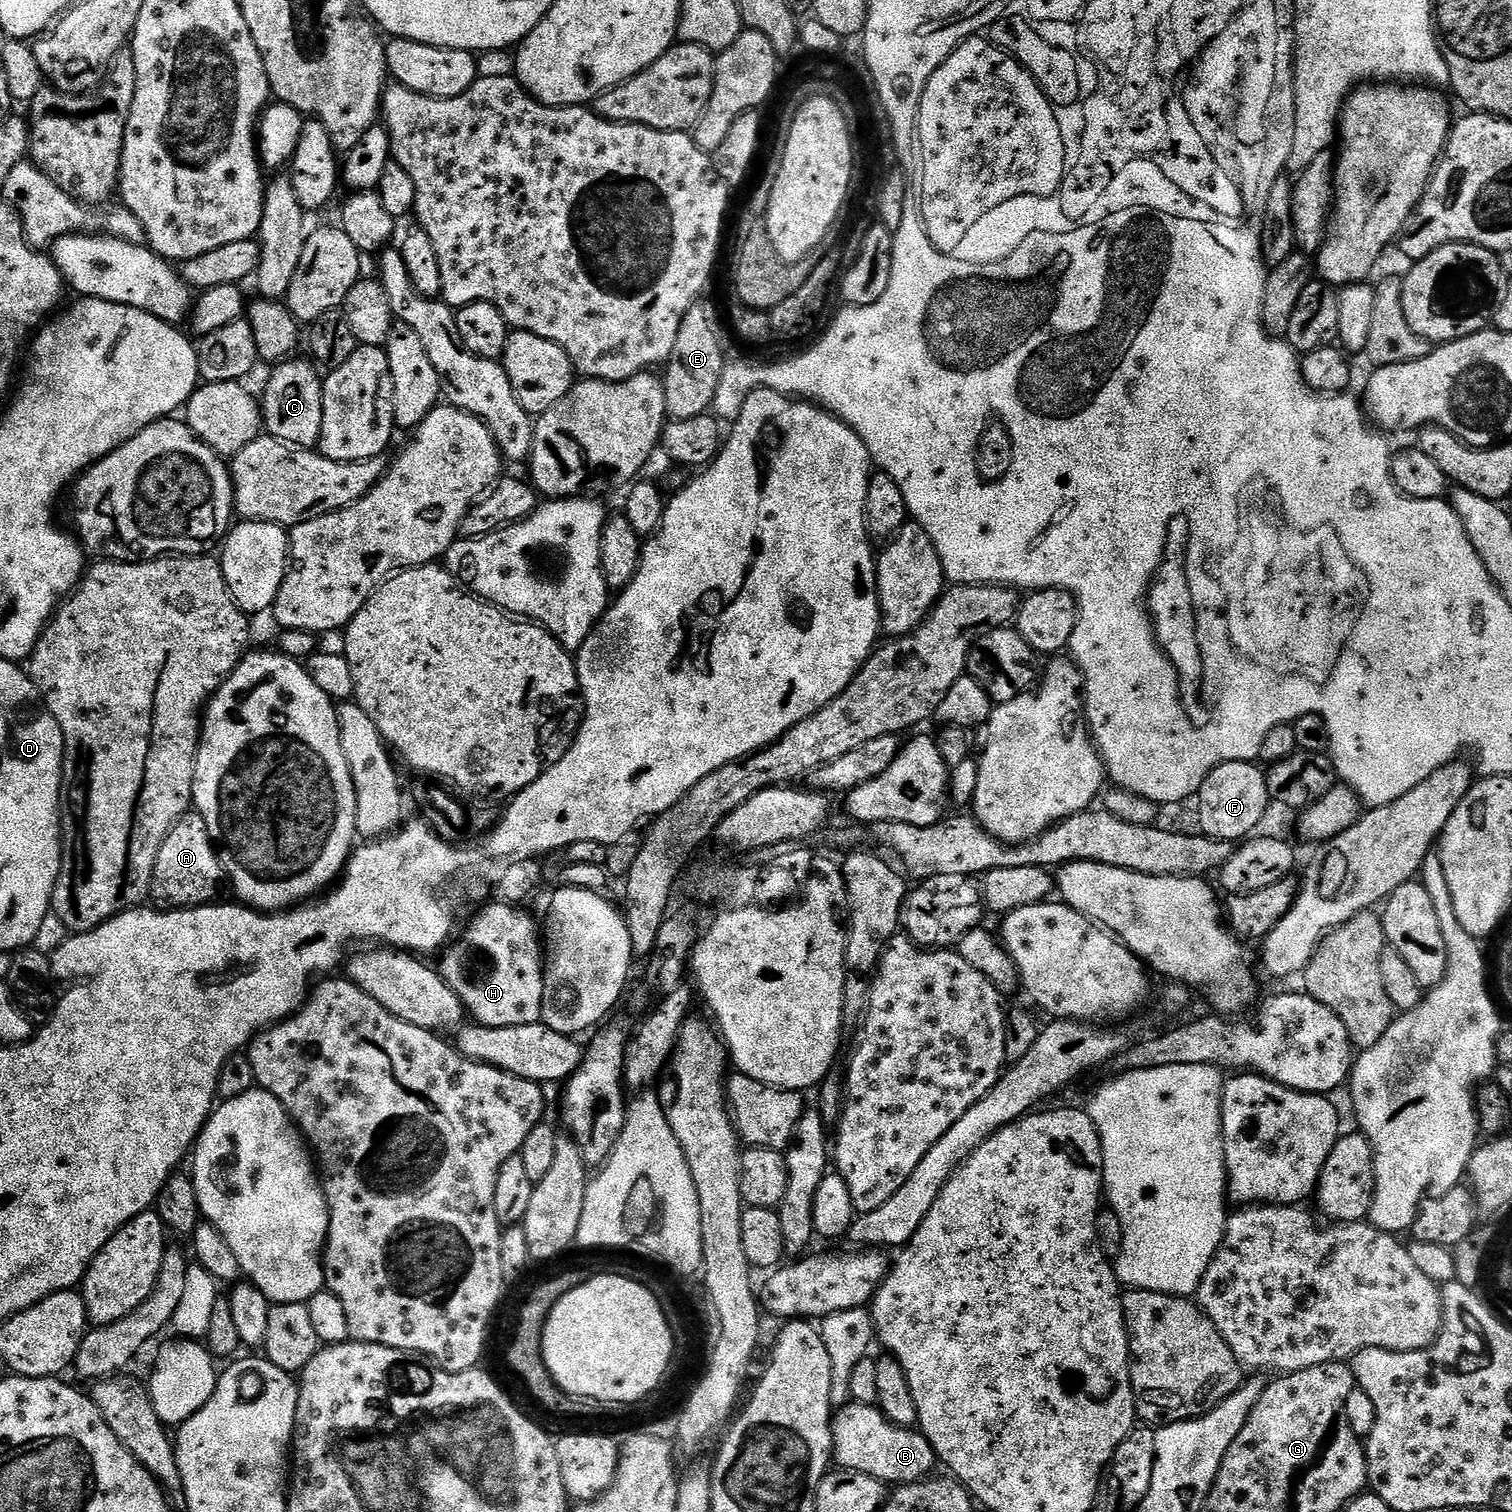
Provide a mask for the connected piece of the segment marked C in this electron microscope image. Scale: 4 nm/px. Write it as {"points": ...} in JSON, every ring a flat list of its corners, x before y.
{"points":[[289,358,273,367,276,369,264,388,264,400,262,396,262,424,269,436,292,444,295,448,315,449,322,434,324,380,311,359,296,359]]}

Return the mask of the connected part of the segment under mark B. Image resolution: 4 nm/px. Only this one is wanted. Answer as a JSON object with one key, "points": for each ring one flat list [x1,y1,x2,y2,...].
{"points":[[851,1402,835,1409,832,1417,832,1454,841,1469,870,1474,886,1486,918,1484,937,1471,936,1452,916,1428,899,1428,871,1404]]}

